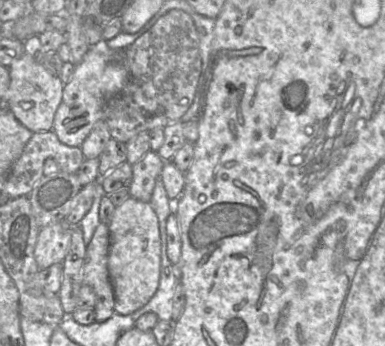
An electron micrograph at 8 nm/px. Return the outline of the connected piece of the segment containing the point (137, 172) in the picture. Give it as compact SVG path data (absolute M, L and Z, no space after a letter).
M148 151L132 165L132 180L128 188L131 198L149 202L164 165L164 160L154 151Z

